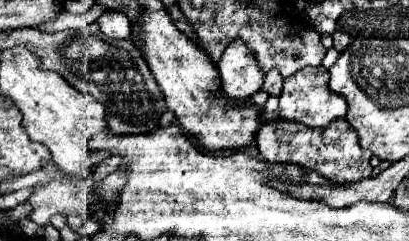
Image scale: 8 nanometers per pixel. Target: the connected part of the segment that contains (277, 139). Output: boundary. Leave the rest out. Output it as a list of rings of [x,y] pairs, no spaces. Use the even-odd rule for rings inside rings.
[[[271,119],[267,125],[263,125],[263,129],[259,129],[257,147],[263,159],[269,163],[301,165],[317,171],[329,181],[361,181],[371,177],[373,171],[369,165],[371,152],[361,148],[355,129],[351,129],[345,119],[333,121],[327,129],[311,129],[287,119],[279,119],[279,125],[275,125],[275,119]]]

